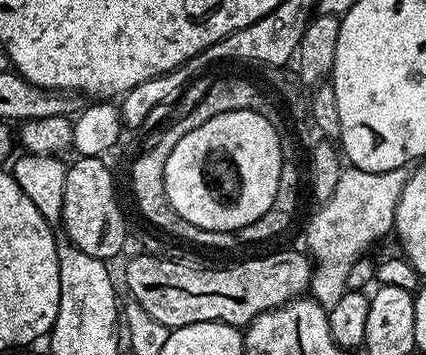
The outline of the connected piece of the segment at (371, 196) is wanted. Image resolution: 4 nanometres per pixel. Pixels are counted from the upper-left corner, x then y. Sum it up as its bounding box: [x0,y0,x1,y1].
[306,166,407,307]

